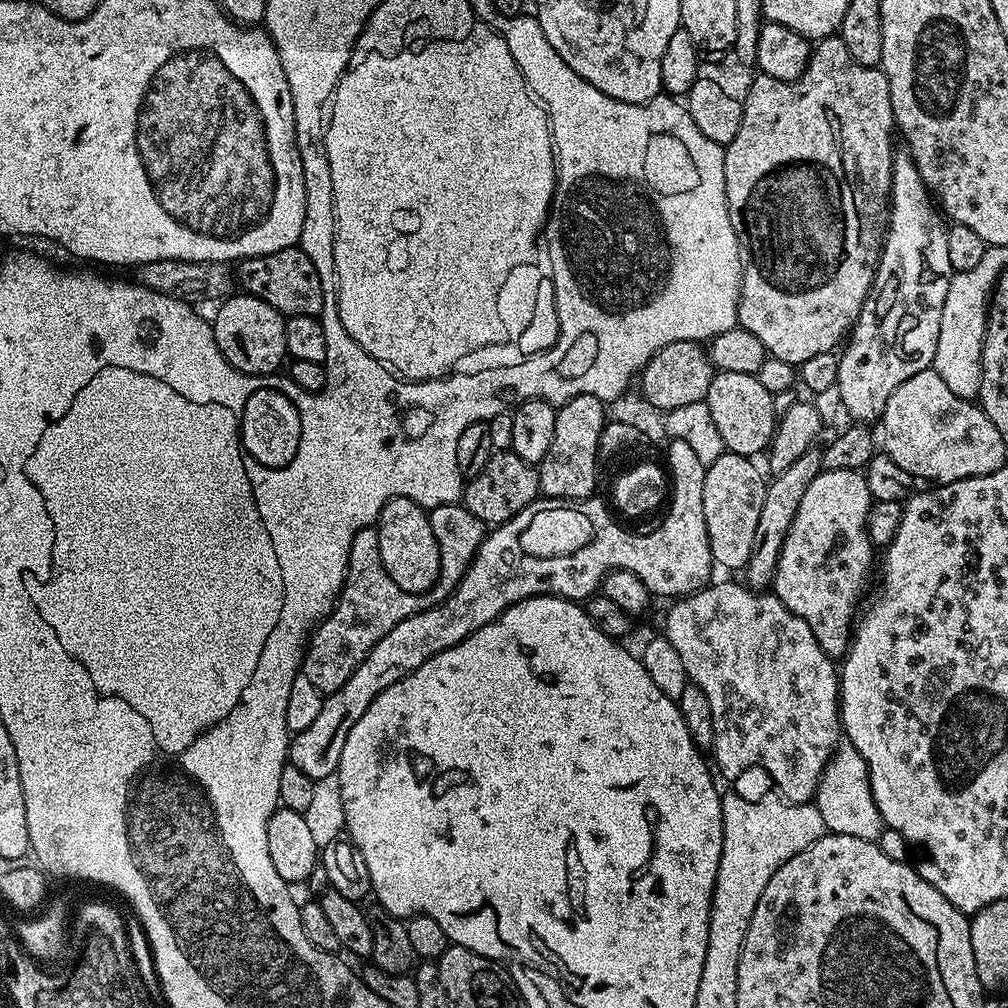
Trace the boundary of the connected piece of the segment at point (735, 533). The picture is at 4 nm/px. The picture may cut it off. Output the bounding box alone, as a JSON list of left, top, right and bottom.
[702,450,766,570]

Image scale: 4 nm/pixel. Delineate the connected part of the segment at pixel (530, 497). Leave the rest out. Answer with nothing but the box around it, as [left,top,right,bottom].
[462,451,541,526]

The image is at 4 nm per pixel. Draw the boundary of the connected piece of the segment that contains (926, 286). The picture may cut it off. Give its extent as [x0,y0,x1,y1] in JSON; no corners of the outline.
[835,151,953,425]

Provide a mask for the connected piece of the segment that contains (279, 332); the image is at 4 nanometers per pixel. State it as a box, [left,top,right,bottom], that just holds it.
[211,295,288,376]

